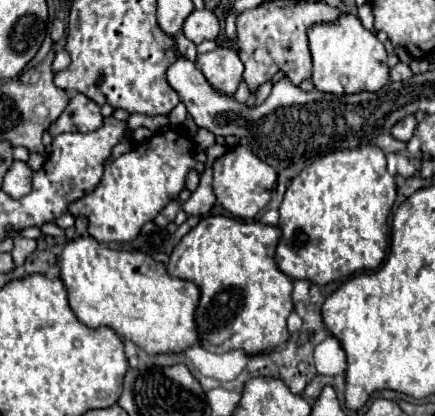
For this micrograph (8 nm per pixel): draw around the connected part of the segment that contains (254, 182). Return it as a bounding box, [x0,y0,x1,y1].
[213,144,277,220]

